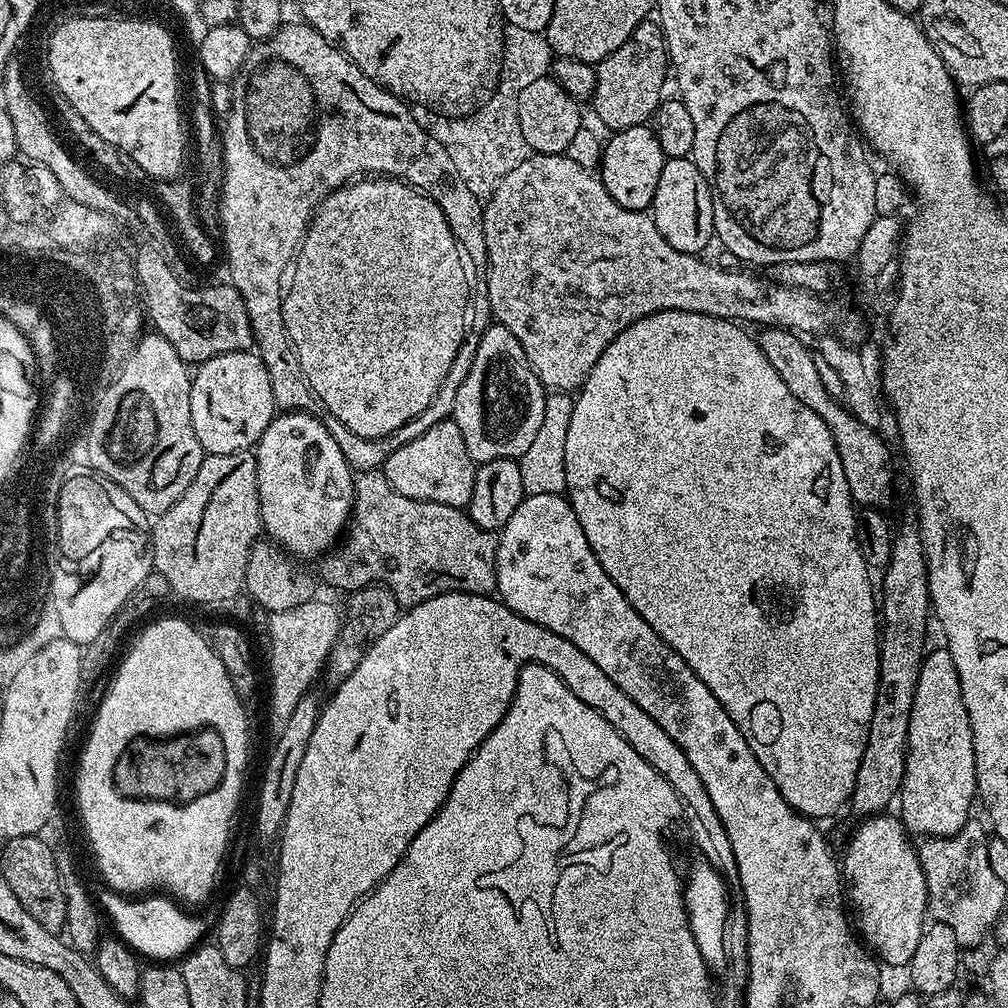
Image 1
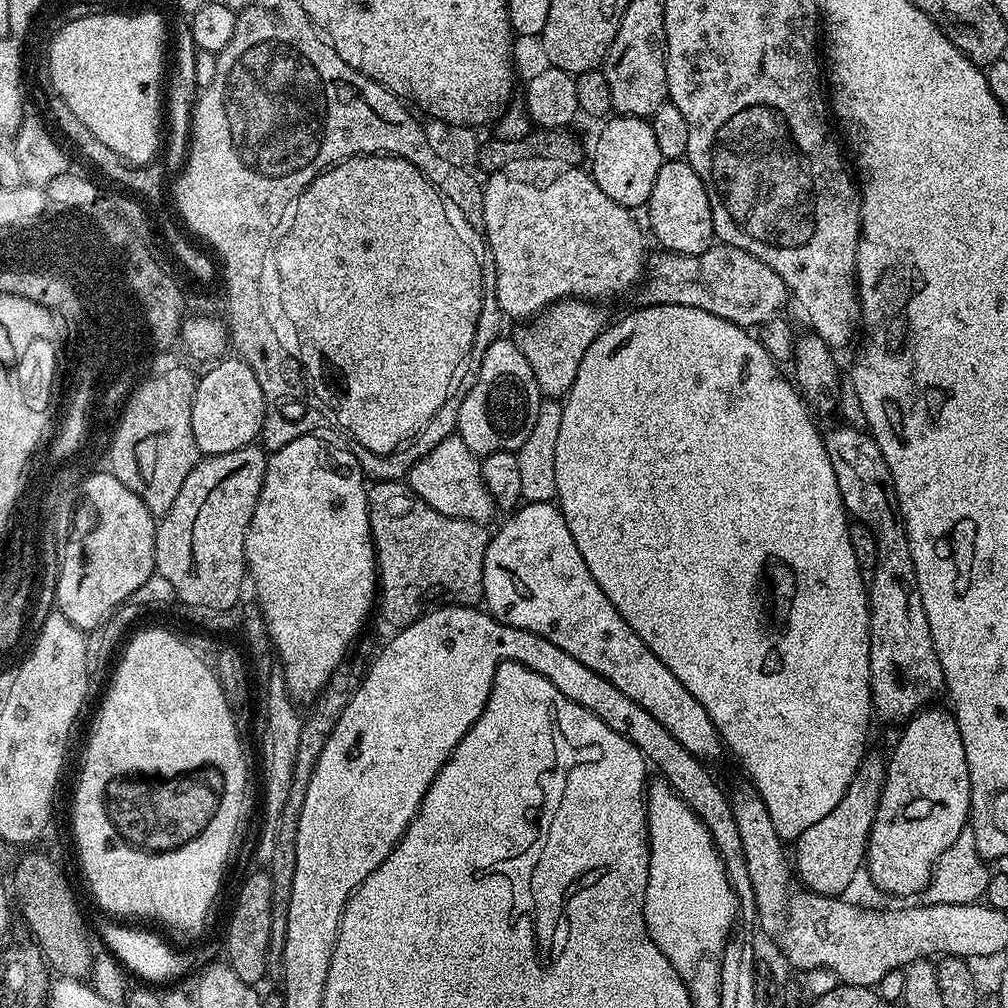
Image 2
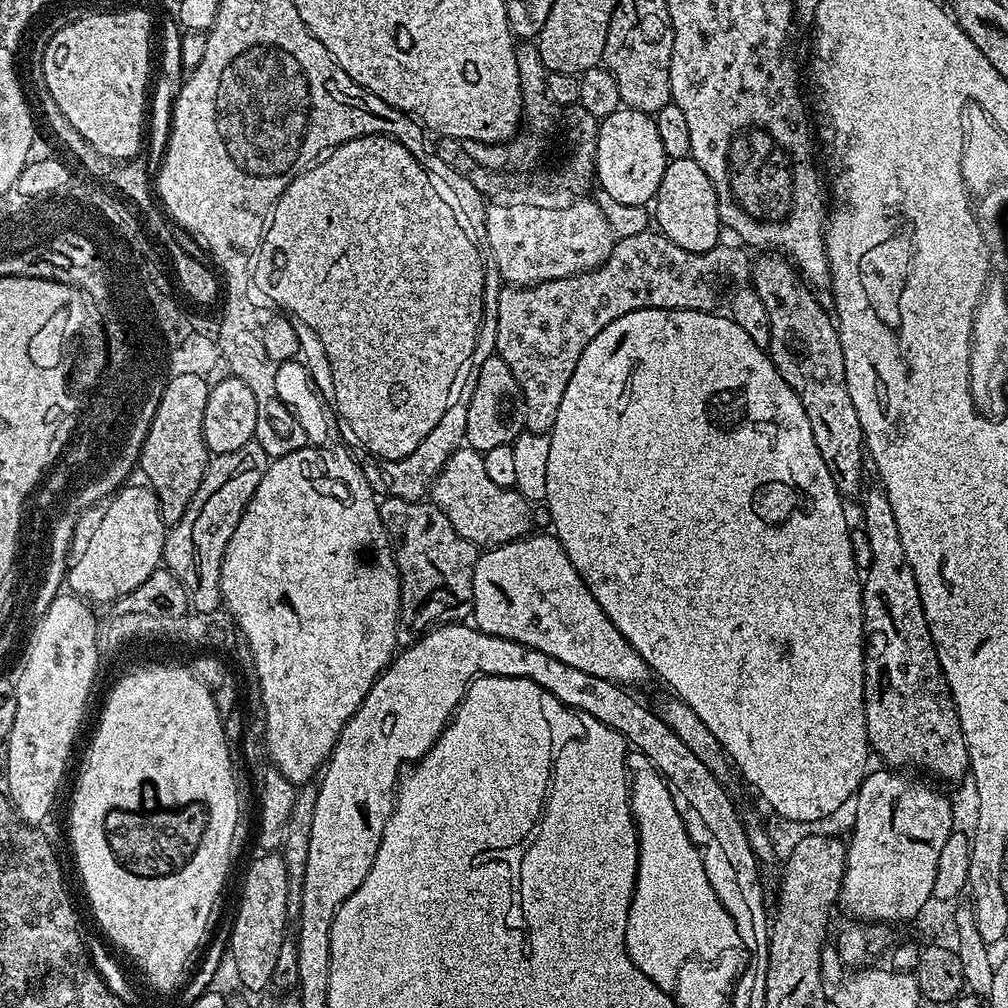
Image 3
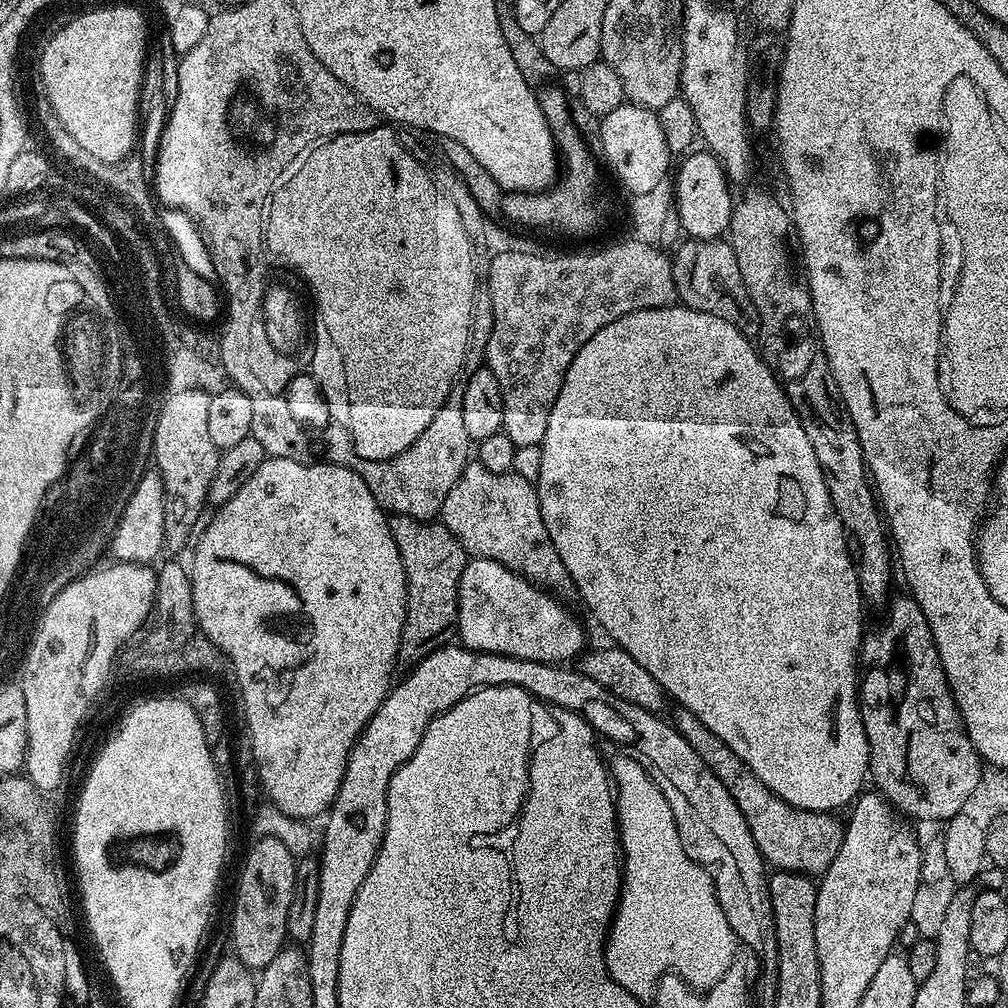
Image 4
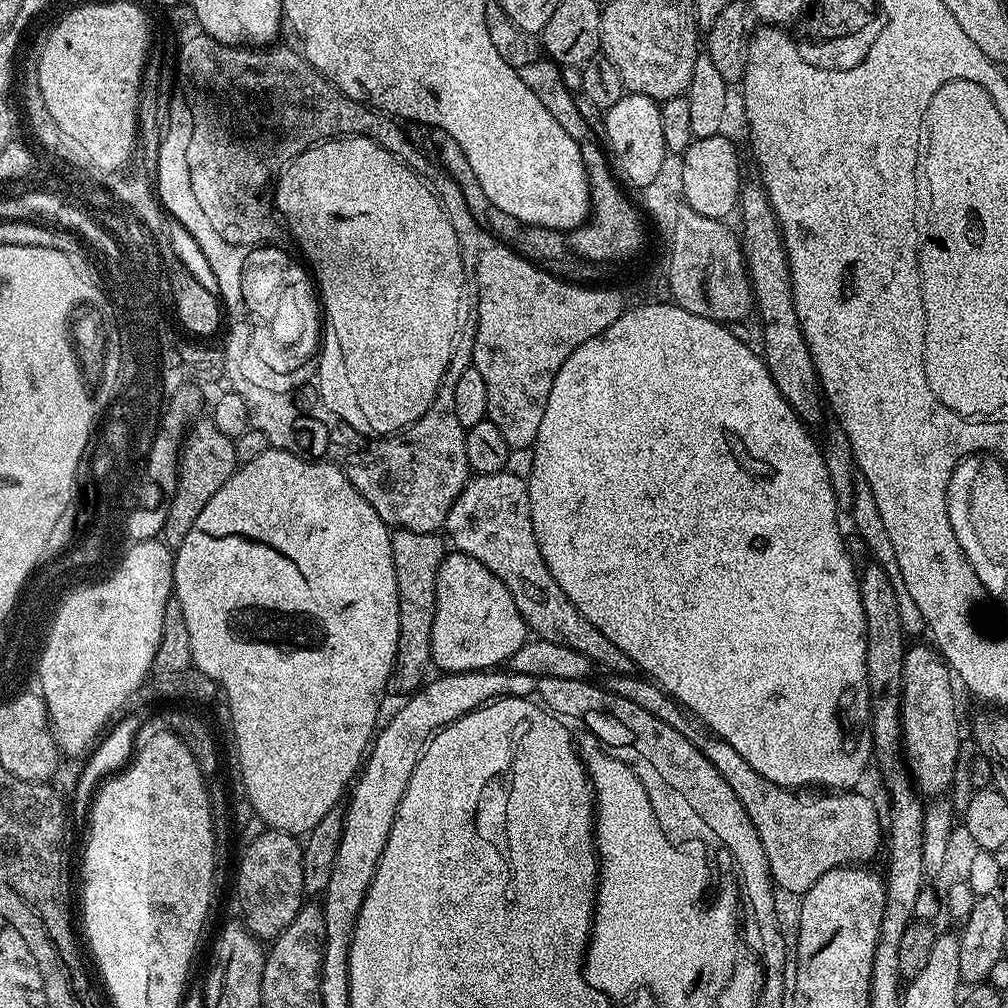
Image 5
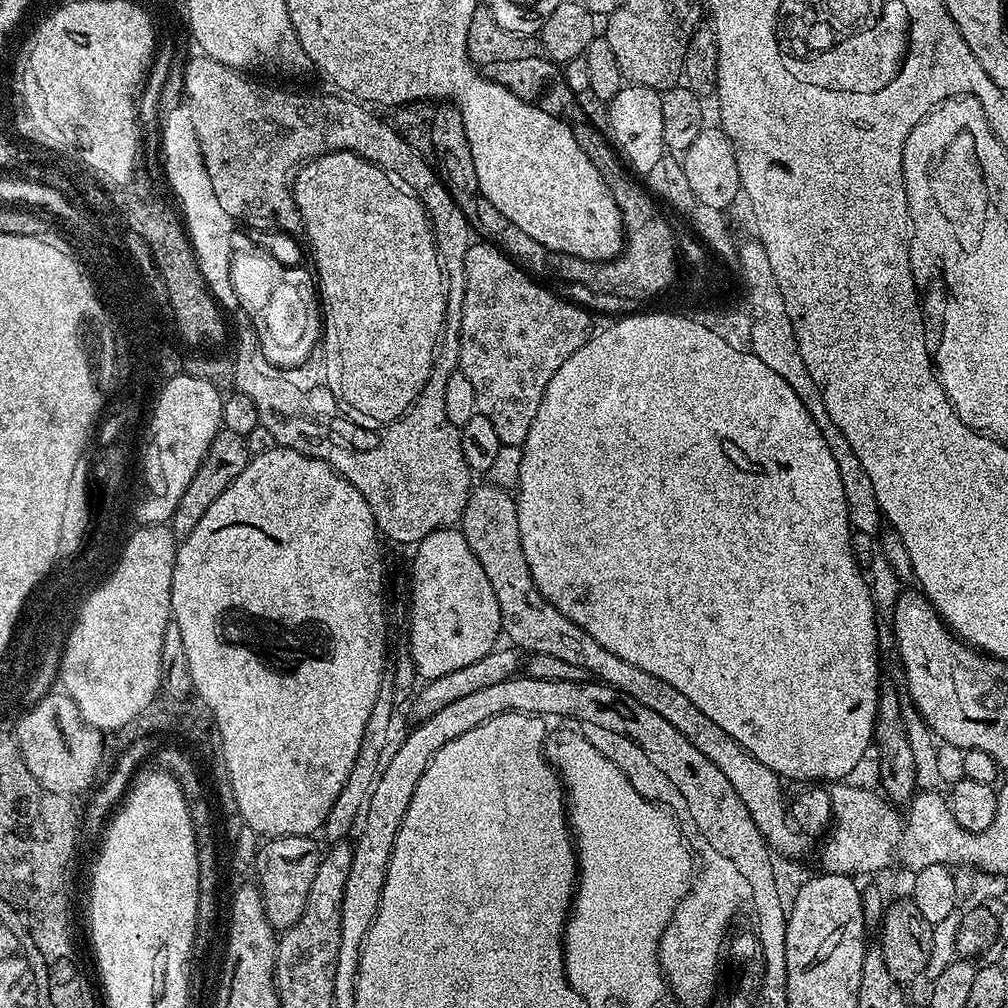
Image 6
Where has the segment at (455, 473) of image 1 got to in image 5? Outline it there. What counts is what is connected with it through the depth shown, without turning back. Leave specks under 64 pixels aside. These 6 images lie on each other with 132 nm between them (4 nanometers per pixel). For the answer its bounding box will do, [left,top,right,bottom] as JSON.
[443,470,634,674]

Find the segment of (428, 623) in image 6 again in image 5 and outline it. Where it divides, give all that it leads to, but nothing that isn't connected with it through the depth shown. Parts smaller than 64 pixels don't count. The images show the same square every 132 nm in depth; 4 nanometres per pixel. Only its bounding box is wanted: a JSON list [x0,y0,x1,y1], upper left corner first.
[430,550,530,673]

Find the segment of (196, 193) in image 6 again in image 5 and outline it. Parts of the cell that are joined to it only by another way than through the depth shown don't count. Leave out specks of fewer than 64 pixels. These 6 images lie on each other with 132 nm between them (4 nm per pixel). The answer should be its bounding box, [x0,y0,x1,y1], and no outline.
[154,157,246,321]

